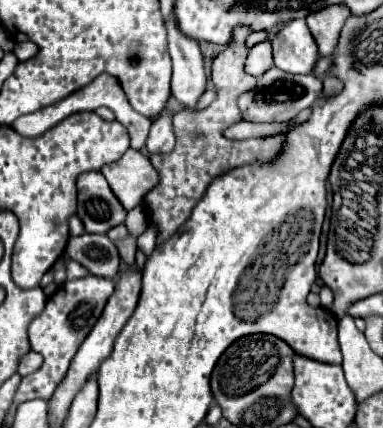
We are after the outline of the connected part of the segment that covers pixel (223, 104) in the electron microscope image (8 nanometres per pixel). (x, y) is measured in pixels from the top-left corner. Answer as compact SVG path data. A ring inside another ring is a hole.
M237 28L233 34L233 42L227 46L225 52L221 52L213 60L213 88L217 92L217 98L211 102L209 108L201 112L191 112L191 110L181 110L173 116L173 132L175 132L175 148L169 154L153 154L151 164L159 172L159 186L155 186L147 194L147 218L149 222L153 220L159 228L157 242L163 242L175 234L175 230L185 222L193 210L193 206L201 200L203 192L207 190L209 182L241 164L249 164L255 160L271 160L277 156L277 152L283 146L283 134L277 136L267 136L267 138L251 138L251 140L227 140L223 136L223 130L235 122L241 122L239 118L239 108L235 106L239 94L243 90L251 90L255 86L257 78L245 74L245 58L247 58L247 48L245 38L251 32L247 28Z

